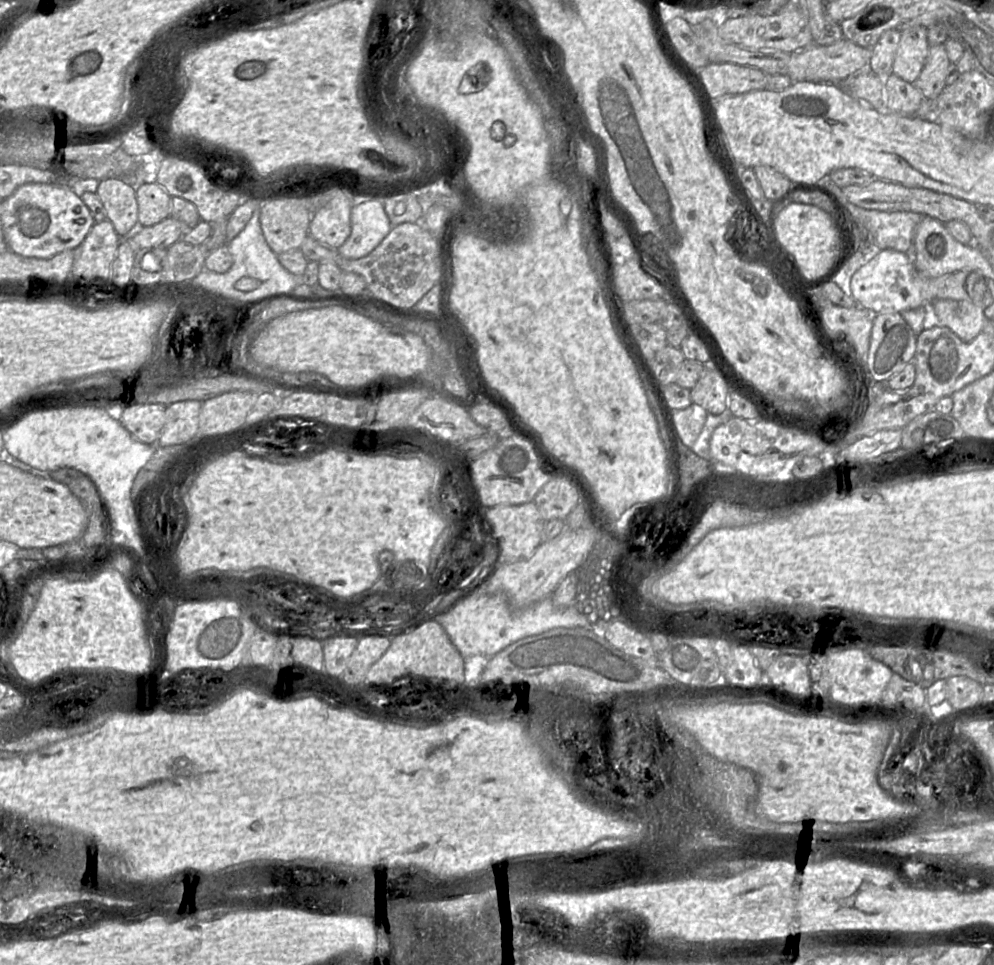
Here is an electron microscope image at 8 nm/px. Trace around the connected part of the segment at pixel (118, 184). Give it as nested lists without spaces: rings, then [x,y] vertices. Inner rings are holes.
[[[121,178],[100,179],[96,193],[108,219],[120,238],[128,236],[138,228],[138,205],[136,187]]]

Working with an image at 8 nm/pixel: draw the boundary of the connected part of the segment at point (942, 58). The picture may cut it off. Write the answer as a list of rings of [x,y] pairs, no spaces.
[[[943,44],[929,48],[925,65],[912,84],[920,91],[924,99],[937,97],[946,87],[946,77],[950,60]]]

